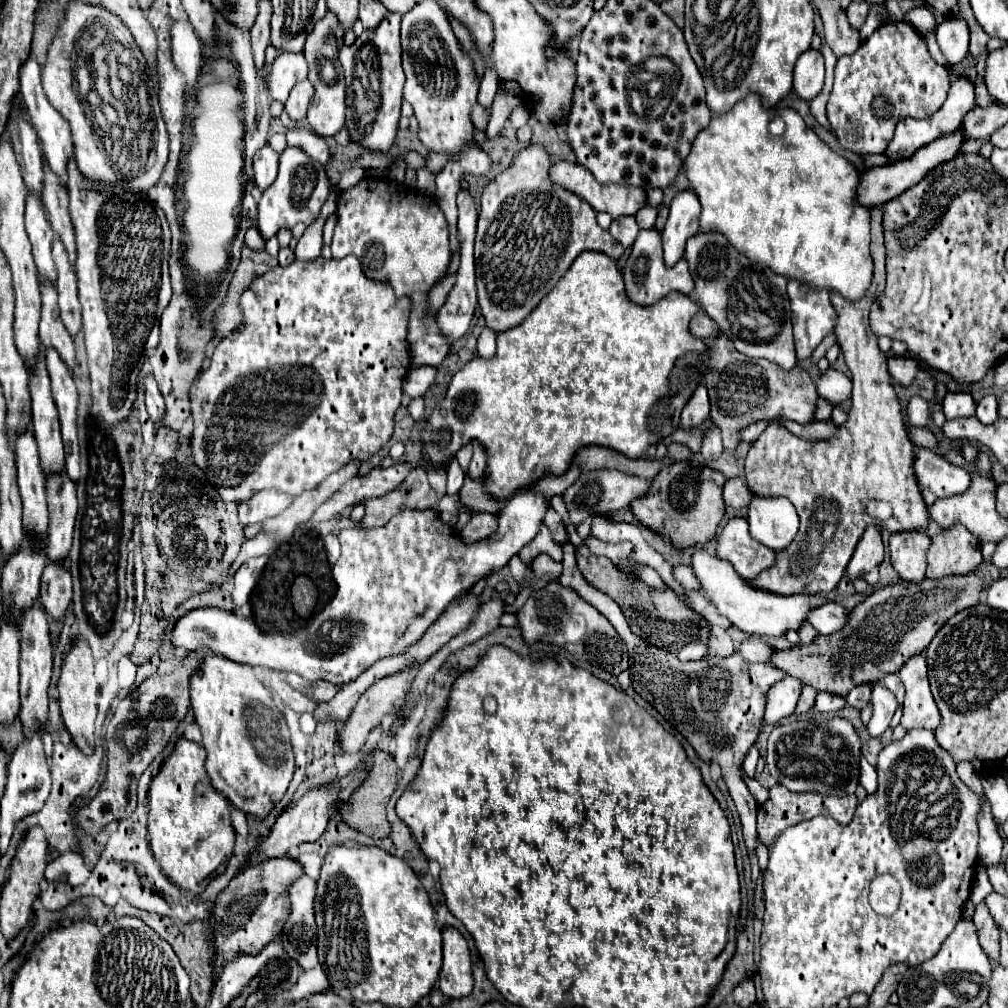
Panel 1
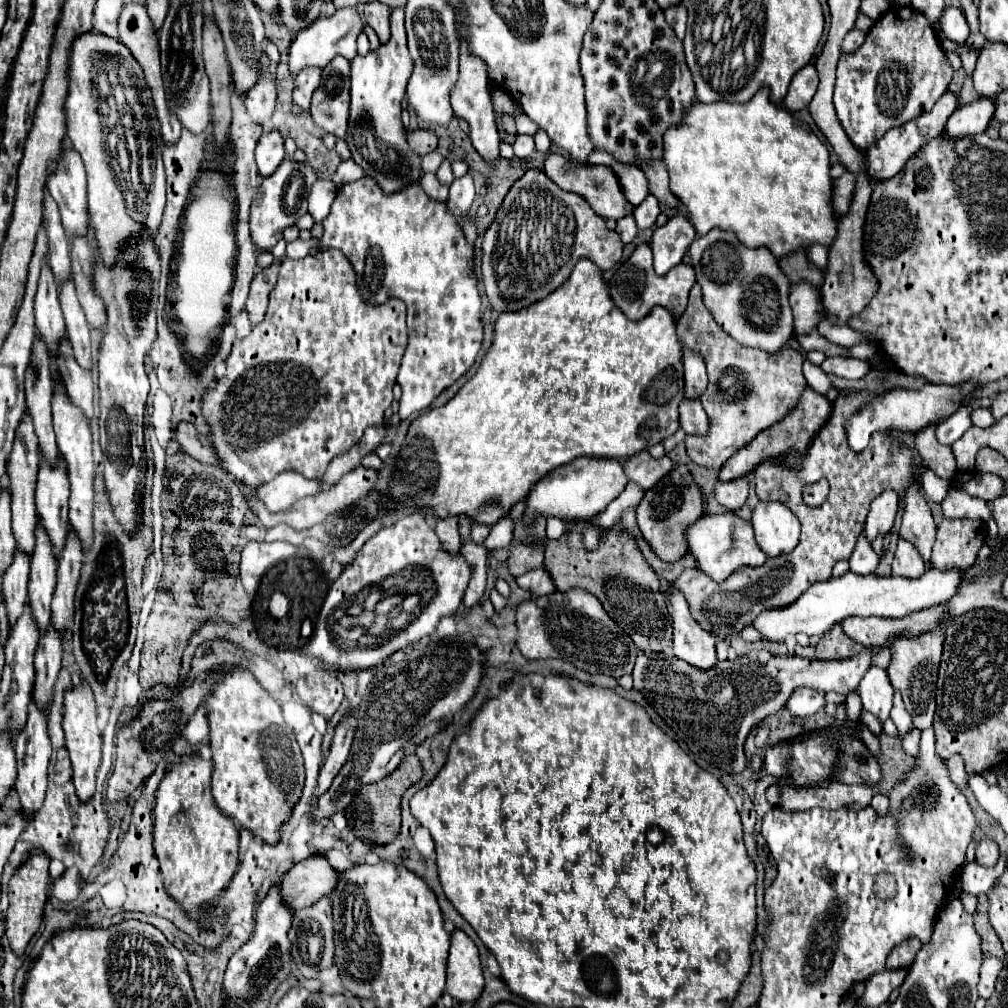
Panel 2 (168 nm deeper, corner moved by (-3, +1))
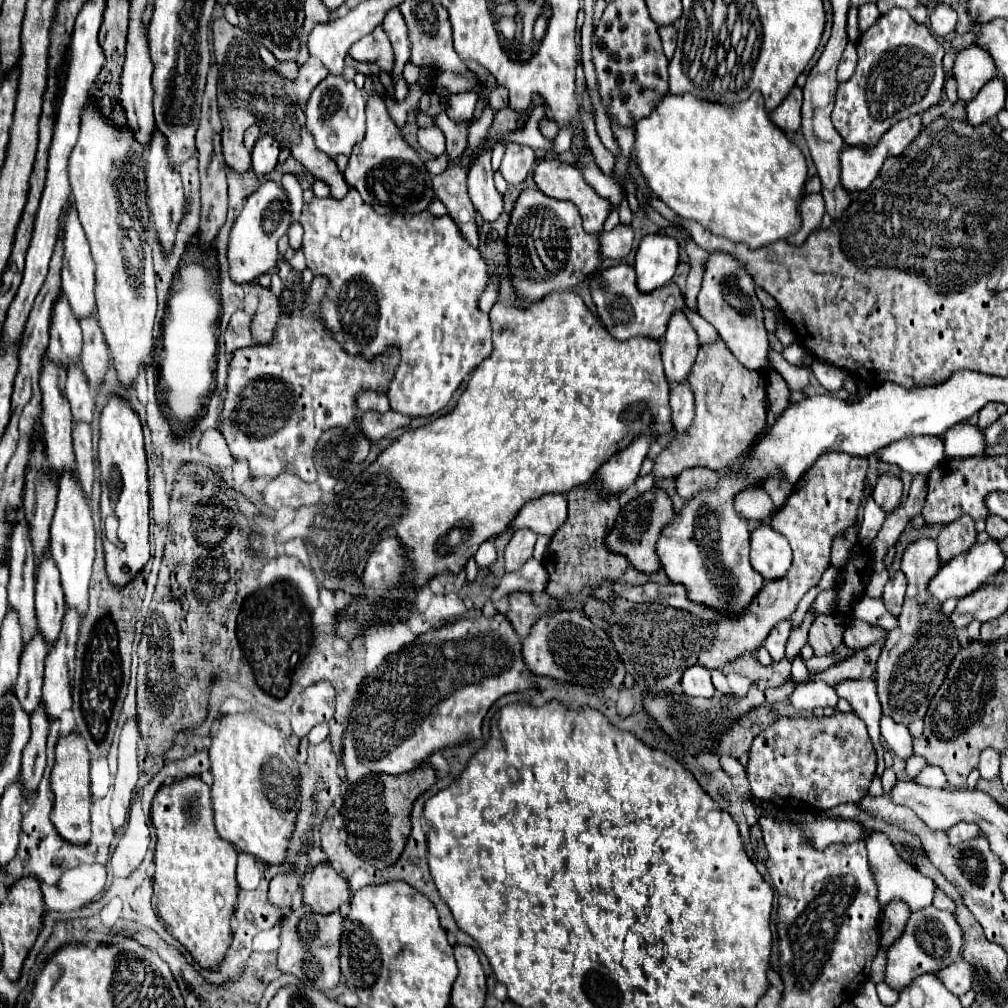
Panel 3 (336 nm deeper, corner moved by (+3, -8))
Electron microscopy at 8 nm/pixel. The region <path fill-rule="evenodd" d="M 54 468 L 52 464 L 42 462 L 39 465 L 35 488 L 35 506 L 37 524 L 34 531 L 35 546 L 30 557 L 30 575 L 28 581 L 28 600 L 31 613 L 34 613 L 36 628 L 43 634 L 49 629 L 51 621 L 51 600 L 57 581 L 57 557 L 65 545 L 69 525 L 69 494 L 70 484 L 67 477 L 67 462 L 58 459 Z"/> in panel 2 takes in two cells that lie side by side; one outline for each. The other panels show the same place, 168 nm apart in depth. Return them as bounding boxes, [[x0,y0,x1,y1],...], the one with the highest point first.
[[35,459,70,557],[28,517,57,634]]

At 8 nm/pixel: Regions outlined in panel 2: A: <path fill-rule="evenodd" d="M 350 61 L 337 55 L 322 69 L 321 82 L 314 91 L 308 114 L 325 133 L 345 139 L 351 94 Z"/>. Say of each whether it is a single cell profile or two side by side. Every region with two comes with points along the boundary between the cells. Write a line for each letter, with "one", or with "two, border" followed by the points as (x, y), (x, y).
A: one

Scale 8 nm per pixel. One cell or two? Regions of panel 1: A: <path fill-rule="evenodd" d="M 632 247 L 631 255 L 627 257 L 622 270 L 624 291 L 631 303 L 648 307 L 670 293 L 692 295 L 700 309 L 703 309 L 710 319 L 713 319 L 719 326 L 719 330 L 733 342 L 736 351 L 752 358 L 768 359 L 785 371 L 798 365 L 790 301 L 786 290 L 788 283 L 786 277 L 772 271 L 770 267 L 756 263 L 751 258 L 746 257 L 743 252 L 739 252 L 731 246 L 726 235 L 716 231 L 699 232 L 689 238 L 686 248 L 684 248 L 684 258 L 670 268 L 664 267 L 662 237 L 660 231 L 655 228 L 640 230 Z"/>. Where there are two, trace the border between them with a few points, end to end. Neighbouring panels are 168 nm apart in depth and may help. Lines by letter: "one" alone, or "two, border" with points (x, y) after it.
A: two, border (684, 257), (687, 263), (687, 270), (693, 282), (692, 295)

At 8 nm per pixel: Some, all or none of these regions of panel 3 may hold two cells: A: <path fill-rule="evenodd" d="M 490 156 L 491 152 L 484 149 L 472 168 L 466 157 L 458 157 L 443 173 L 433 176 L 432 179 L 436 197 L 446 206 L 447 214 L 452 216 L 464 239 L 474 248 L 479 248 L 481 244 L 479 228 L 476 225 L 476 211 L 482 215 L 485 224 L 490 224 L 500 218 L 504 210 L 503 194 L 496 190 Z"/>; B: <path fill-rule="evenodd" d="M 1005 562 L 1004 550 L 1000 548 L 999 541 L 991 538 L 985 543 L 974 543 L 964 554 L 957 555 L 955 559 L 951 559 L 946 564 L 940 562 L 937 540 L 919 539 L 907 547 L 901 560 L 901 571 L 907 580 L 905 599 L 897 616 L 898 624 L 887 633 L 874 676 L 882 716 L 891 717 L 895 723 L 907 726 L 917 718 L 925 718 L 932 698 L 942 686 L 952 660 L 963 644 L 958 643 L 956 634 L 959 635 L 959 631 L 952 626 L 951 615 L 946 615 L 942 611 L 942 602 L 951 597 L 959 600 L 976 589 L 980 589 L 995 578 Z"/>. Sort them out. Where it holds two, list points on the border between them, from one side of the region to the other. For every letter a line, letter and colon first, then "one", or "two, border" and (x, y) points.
A: two, border (470, 168), (466, 173), (466, 190), (476, 210)
B: two, border (943, 564), (929, 581), (927, 587), (927, 591), (941, 602)

